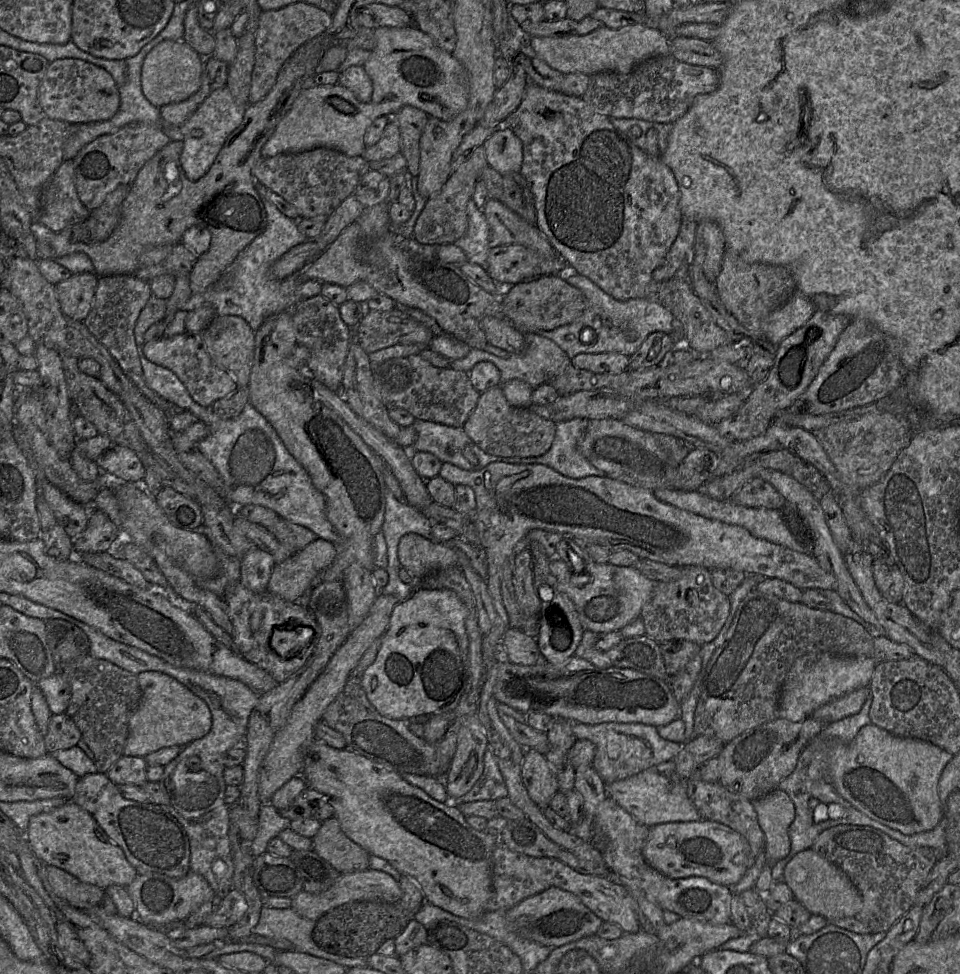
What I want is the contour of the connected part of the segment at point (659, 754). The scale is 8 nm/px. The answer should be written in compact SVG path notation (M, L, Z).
M572 723L571 729L576 739L589 740L594 744L596 752L592 765L607 786L673 760L684 745L662 738L658 727L643 723Z

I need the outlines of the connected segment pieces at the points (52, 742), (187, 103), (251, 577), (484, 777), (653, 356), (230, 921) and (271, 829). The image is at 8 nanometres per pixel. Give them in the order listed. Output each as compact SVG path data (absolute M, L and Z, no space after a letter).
M68 715L51 716L45 735L47 754L77 746L81 739L82 735L79 728Z
M204 59L204 70L199 90L184 101L171 103L160 107L159 110L162 120L168 125L173 126L183 125L188 120L188 118L196 111L196 109L200 106L200 104L208 97L210 92L211 92L210 80L207 72L205 71L205 59Z
M257 546L251 548L240 558L240 583L253 592L268 591L268 581L275 565L268 552Z
M488 748L484 755L484 770L472 789L458 802L495 801L508 797L508 790L501 774L497 759Z
M674 332L651 333L641 344L639 349L630 356L628 370L636 371L649 368L660 363L660 359L667 352L672 350L674 345Z
M232 888L206 918L204 926L230 928L247 912L248 903L244 895Z
M262 803L258 817L258 832L255 839L249 843L249 849L256 858L267 852L267 845L272 838L288 828L290 821L280 815L270 803Z

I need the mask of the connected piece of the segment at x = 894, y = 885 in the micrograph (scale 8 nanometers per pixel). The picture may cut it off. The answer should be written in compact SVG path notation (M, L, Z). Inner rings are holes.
M839 824L825 829L811 849L838 866L861 893L862 908L857 914L829 920L829 924L858 934L887 932L915 904L922 883L937 862L932 848L906 846L864 825Z

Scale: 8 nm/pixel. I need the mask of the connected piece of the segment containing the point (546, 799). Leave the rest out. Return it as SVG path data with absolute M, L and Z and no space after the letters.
M533 749L525 750L521 773L530 798L542 810L549 807L559 786L556 773L545 755Z

